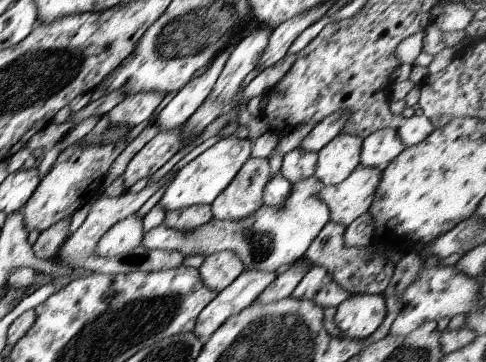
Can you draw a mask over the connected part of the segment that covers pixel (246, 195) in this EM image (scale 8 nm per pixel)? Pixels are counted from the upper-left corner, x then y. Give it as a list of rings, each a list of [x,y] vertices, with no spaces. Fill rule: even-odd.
[[[248,158],[228,187],[217,196],[210,208],[215,221],[240,222],[263,207],[264,188],[272,169],[266,158]]]

